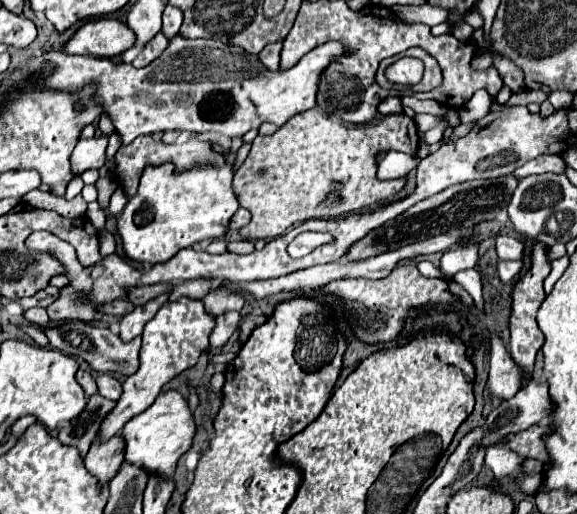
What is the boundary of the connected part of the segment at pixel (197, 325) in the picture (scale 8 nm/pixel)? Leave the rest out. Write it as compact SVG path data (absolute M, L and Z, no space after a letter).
M180 298L178 302L164 304L156 316L144 326L142 334L142 350L140 350L140 368L136 374L128 376L122 384L122 396L118 398L114 410L106 414L106 418L100 424L98 434L94 440L106 442L112 436L116 436L128 420L132 420L136 414L144 412L152 406L156 396L160 394L160 388L180 374L182 370L196 364L198 356L208 348L208 336L214 328L214 318L204 312L202 300L188 300Z

